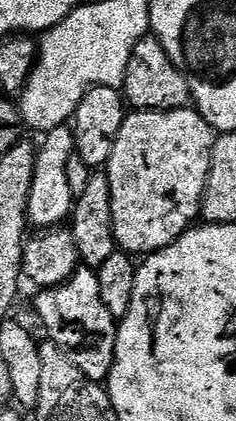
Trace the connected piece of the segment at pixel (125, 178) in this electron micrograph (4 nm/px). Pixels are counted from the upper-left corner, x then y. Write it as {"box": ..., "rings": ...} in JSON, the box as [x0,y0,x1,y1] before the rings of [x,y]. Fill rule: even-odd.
{"box":[104,108,216,256],"rings":[[[194,108],[127,113],[116,140],[116,148],[112,148],[110,161],[104,167],[112,184],[112,228],[119,251],[131,256],[155,254],[199,221],[210,171],[210,152],[214,149],[215,141],[216,131]]]}

